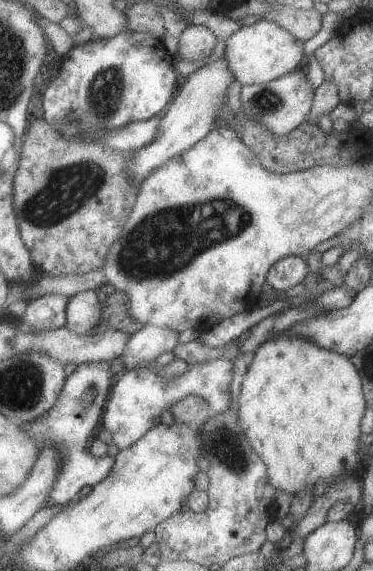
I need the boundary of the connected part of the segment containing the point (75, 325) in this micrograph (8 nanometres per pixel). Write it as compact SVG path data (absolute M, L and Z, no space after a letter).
M94 290L75 293L65 307L65 328L81 336L94 333L101 318L101 308Z

